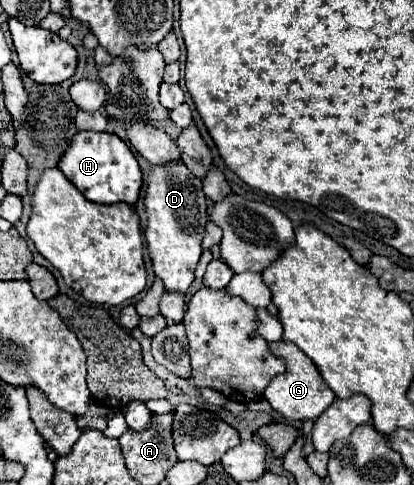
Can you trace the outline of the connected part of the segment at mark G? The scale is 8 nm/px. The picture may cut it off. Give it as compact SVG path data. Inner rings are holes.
M285 341L269 343L269 351L273 355L277 355L281 361L285 361L285 373L275 375L265 389L265 399L271 403L273 411L283 415L287 421L317 419L333 403L335 393L325 385L317 367L313 365L313 361L301 349L297 349L293 343L285 343Z

